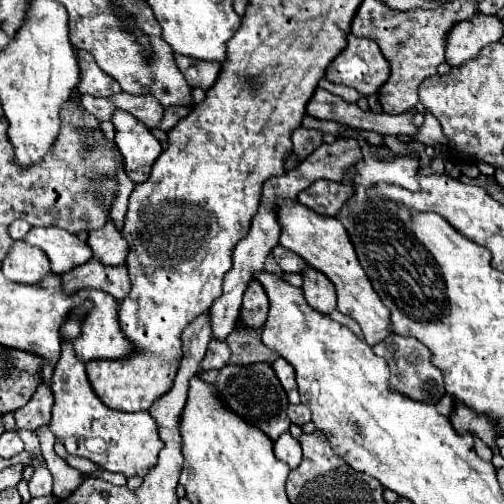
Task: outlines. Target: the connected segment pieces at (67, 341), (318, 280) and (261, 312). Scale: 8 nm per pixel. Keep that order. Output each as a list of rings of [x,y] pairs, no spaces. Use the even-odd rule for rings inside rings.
[[[85,300],[79,308],[71,312],[71,316],[61,326],[61,358],[53,370],[51,390],[55,394],[53,418],[49,422],[51,432],[59,442],[65,444],[67,452],[73,456],[83,456],[99,464],[109,472],[121,472],[127,478],[131,476],[145,476],[147,470],[157,462],[157,454],[163,448],[163,442],[157,434],[157,424],[149,412],[123,412],[105,406],[99,396],[93,392],[85,362],[75,356],[73,340],[81,336],[83,320],[87,312],[93,308],[91,300]],[[99,440],[99,448],[91,448],[91,442]]]
[[[307,268],[303,272],[303,280],[305,280],[303,292],[305,292],[305,298],[311,308],[315,308],[323,314],[329,314],[337,308],[335,286],[333,286],[333,282],[329,282],[327,276],[323,276],[319,270]]]
[[[251,280],[245,294],[243,294],[243,308],[241,308],[241,328],[261,328],[267,320],[267,294],[257,280]]]

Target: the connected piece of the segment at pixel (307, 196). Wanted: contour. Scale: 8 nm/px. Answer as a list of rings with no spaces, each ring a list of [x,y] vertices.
[[[319,180],[313,182],[307,190],[299,194],[299,202],[317,214],[323,216],[335,216],[339,214],[341,206],[351,198],[353,188],[347,184],[337,184],[331,180]]]

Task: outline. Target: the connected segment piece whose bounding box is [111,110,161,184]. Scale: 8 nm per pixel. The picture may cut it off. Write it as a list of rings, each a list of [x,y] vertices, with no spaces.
[[[123,110],[115,114],[111,122],[115,124],[115,144],[123,154],[127,176],[135,184],[145,182],[149,178],[153,162],[161,154],[161,144],[151,134],[151,130],[143,126],[143,122],[131,114],[123,114]]]

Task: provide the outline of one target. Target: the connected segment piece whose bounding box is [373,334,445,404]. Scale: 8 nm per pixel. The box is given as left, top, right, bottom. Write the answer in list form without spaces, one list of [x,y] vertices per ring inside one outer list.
[[[395,334],[395,336],[385,338],[383,342],[375,344],[373,348],[375,348],[375,354],[387,358],[387,362],[391,366],[391,372],[399,376],[399,382],[395,384],[395,388],[401,394],[407,394],[415,400],[423,400],[423,402],[431,402],[431,404],[437,404],[445,396],[443,372],[437,366],[433,366],[429,348],[423,346],[417,338],[405,338],[405,336]]]

